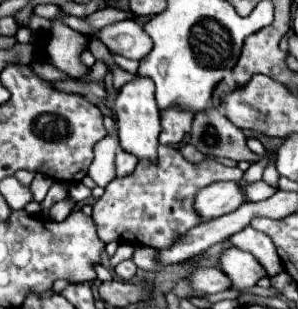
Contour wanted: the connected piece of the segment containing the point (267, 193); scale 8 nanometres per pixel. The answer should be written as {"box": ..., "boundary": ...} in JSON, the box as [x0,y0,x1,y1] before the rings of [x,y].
{"box":[246,181,276,201],"boundary":[[[256,181],[256,183],[252,183],[252,185],[246,187],[246,193],[252,197],[252,201],[260,201],[260,199],[272,197],[276,193],[276,187],[270,187],[264,181]]]}

